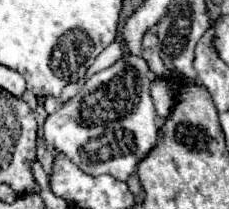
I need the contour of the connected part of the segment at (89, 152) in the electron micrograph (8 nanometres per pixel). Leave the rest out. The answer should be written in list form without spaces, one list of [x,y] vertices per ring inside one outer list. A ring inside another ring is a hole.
[[[125,56],[113,66],[93,74],[81,90],[69,98],[55,114],[47,116],[43,124],[43,140],[55,152],[63,152],[71,162],[79,164],[89,176],[109,174],[127,182],[143,156],[157,144],[161,122],[149,94],[153,72],[143,56]]]

